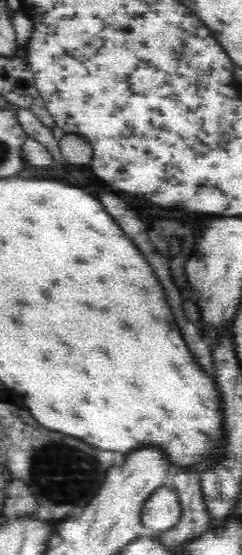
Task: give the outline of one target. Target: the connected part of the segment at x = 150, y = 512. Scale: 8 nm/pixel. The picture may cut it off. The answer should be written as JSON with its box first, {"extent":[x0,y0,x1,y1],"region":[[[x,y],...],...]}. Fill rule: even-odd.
{"extent":[141,488,182,533],"region":[[[160,488],[144,503],[141,521],[143,526],[153,533],[162,533],[172,529],[182,516],[176,490]]]}

